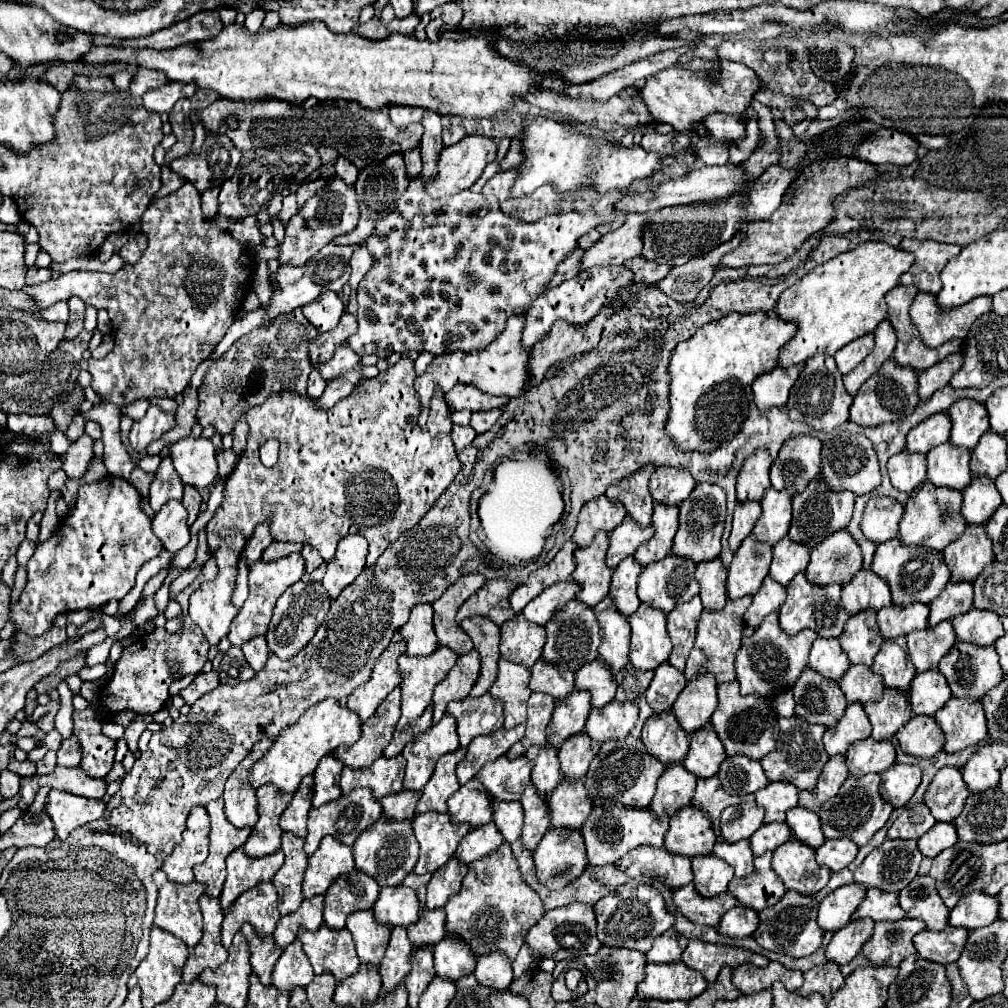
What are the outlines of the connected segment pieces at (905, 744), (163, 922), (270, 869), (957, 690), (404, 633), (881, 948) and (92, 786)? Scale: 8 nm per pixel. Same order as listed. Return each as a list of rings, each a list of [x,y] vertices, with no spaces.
[[[915,715],[907,725],[897,731],[901,749],[913,757],[933,757],[943,749],[945,735],[933,717]]]
[[[161,869],[153,873],[153,881],[159,889],[155,925],[179,937],[187,943],[189,949],[193,949],[193,945],[197,945],[203,933],[201,911],[197,901],[205,891],[205,885],[199,881],[187,885],[171,883]]]
[[[235,849],[227,857],[227,881],[221,893],[221,907],[227,909],[241,891],[251,889],[261,881],[271,881],[277,869],[283,865],[283,851],[275,851],[261,859],[247,857],[243,849]]]
[[[957,641],[953,645],[953,649],[939,661],[939,671],[945,675],[953,697],[969,697],[969,699],[981,699],[987,691],[991,691],[993,687],[997,687],[1003,679],[1003,671],[999,665],[999,657],[995,647],[977,647],[973,643],[965,643],[965,641]]]
[[[419,603],[413,607],[409,621],[401,627],[401,637],[405,639],[407,655],[411,657],[429,655],[437,649],[431,603]]]
[[[923,919],[875,923],[875,933],[863,947],[863,953],[873,965],[899,967],[905,957],[917,953],[913,947],[913,937],[925,929],[927,925]]]
[[[81,765],[77,767],[55,767],[53,773],[47,775],[45,783],[51,789],[59,789],[59,791],[67,791],[73,795],[81,795],[81,797],[93,797],[93,799],[101,799],[105,795],[107,783],[105,779],[93,779],[89,777]]]

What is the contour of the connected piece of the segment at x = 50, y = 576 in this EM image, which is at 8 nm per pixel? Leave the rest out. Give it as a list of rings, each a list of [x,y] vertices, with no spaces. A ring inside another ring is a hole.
[[[107,475],[91,485],[81,485],[75,507],[69,509],[65,519],[59,523],[59,529],[47,541],[37,543],[33,557],[25,565],[27,583],[19,599],[9,605],[9,621],[15,625],[15,633],[23,631],[29,637],[39,637],[51,627],[55,615],[59,613],[77,609],[101,609],[111,599],[121,601],[135,587],[135,577],[141,565],[157,557],[161,549],[163,545],[151,531],[149,517],[141,509],[141,495],[129,481]],[[103,533],[113,533],[113,537],[105,545]]]

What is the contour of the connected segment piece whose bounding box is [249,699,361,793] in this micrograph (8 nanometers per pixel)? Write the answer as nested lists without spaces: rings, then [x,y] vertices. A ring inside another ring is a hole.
[[[325,699],[309,707],[293,725],[287,725],[273,747],[253,765],[249,773],[251,787],[261,787],[265,783],[277,785],[283,793],[295,793],[301,785],[301,779],[317,769],[321,757],[335,751],[339,745],[353,745],[361,735],[361,719],[357,713],[341,705],[337,699]]]

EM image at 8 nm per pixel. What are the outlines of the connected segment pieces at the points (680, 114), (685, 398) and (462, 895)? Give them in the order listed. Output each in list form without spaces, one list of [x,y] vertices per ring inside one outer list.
[[[693,57],[691,63],[675,65],[671,69],[665,69],[645,81],[645,85],[639,91],[639,97],[647,105],[649,113],[657,124],[666,123],[676,131],[691,131],[695,121],[701,121],[701,117],[707,117],[709,113],[733,113],[743,115],[749,107],[753,93],[759,89],[757,75],[745,67],[743,63],[719,59],[717,77],[711,77],[713,61]]]
[[[755,311],[755,313],[729,313],[717,321],[711,321],[695,331],[695,335],[683,343],[677,345],[673,351],[671,363],[669,363],[669,375],[671,375],[671,413],[667,421],[667,433],[677,441],[679,449],[685,451],[701,451],[711,453],[711,449],[717,449],[717,445],[725,443],[729,437],[741,429],[747,407],[753,397],[751,385],[761,375],[771,371],[779,361],[779,351],[785,343],[793,339],[797,333],[797,323],[783,321],[775,317],[773,311]]]
[[[503,843],[491,857],[469,865],[461,891],[447,901],[445,913],[447,933],[457,933],[475,955],[503,951],[509,959],[513,959],[525,943],[531,923],[535,925],[543,917],[545,909],[539,895],[523,881],[509,843]]]

